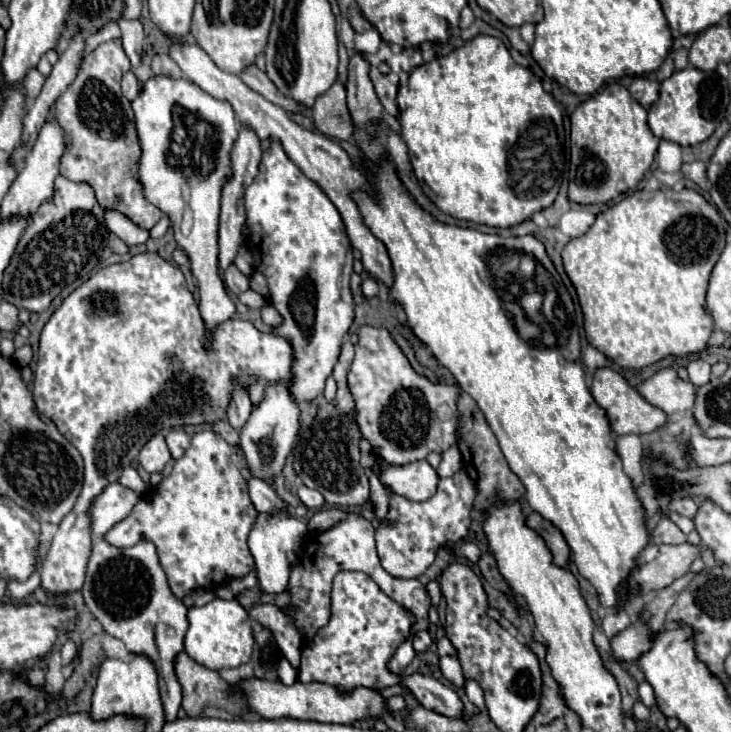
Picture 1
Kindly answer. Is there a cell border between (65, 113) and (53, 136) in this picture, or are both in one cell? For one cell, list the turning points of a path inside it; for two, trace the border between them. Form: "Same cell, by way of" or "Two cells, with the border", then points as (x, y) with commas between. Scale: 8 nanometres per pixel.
Two cells, with the border (53, 117), (58, 121), (67, 140), (64, 155), (60, 160), (59, 175)

